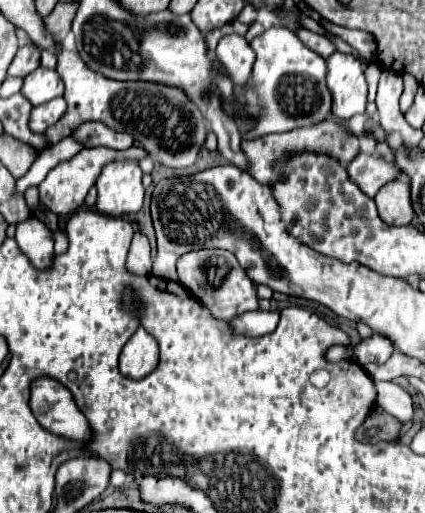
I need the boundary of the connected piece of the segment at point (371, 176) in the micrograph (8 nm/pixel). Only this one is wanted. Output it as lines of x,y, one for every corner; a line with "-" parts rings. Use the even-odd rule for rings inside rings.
360,153
348,165
348,175
350,179
354,179
354,183
360,185
360,189
368,197
374,197
380,191
380,187
384,187
388,181
398,179
402,173
392,161
386,161
384,157

